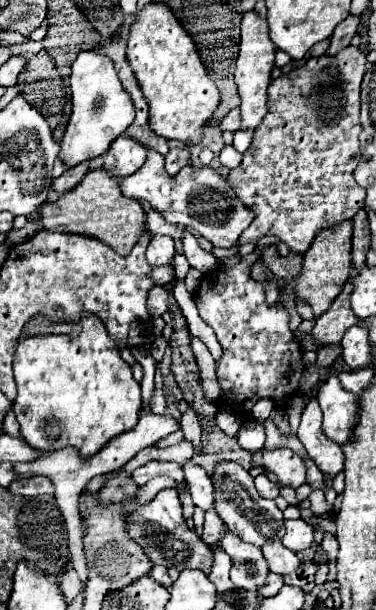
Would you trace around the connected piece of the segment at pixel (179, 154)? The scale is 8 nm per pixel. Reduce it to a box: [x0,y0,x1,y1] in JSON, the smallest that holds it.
[166,147,190,175]

